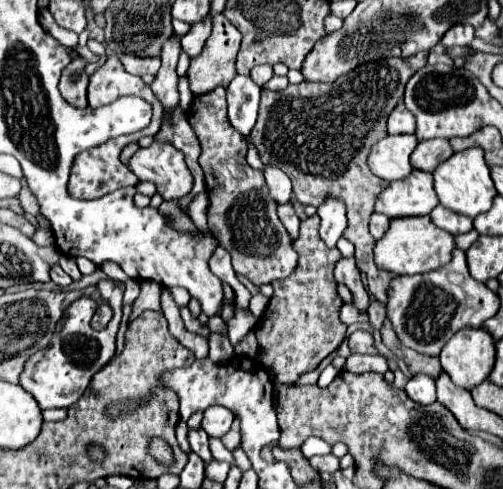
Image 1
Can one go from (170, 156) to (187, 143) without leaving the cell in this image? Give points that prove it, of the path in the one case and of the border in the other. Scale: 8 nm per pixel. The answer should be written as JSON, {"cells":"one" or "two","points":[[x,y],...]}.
{"cells":"two","points":[[155,141],[170,142],[177,150],[180,150],[184,154],[185,162],[193,175],[194,184],[191,193],[179,200]]}

